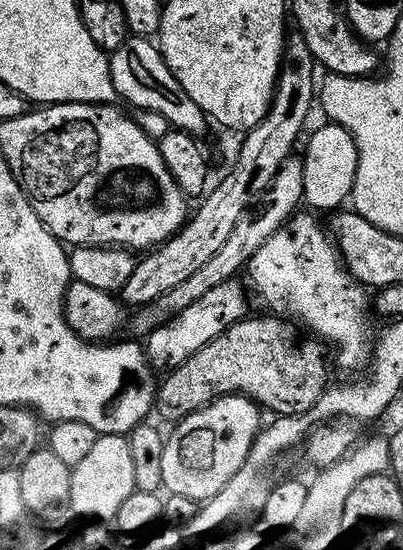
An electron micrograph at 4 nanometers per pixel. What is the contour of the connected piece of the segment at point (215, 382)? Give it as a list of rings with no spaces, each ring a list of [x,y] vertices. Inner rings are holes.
[[[245,315],[241,317],[239,321],[236,321],[232,326],[227,326],[220,335],[216,335],[214,339],[210,339],[205,346],[199,347],[198,351],[190,355],[188,359],[180,366],[174,366],[172,369],[167,370],[163,374],[164,382],[161,380],[156,386],[156,400],[154,402],[155,416],[160,416],[164,421],[170,421],[169,423],[177,423],[183,420],[184,417],[190,415],[192,412],[196,412],[204,406],[210,404],[214,400],[218,400],[222,396],[230,396],[232,394],[240,394],[244,397],[248,397],[249,400],[256,403],[256,405],[269,409],[269,414],[279,415],[281,417],[289,417],[294,414],[308,413],[312,409],[313,404],[317,402],[325,390],[328,388],[328,365],[326,363],[326,357],[322,353],[323,344],[316,339],[308,339],[312,341],[302,341],[296,343],[296,333],[291,329],[293,326],[289,324],[287,320],[281,319],[276,315],[264,315],[268,317],[251,317],[251,315]]]

